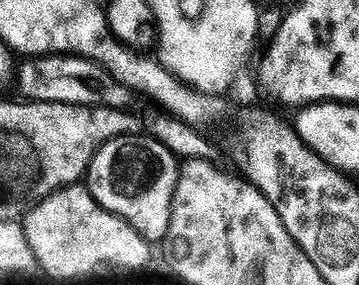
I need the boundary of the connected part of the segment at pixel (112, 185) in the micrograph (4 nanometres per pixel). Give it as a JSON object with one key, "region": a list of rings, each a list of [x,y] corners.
{"region":[[[147,135],[114,138],[97,152],[86,174],[93,199],[106,211],[121,217],[149,243],[169,236],[172,209],[180,191],[181,162],[171,149]]]}

